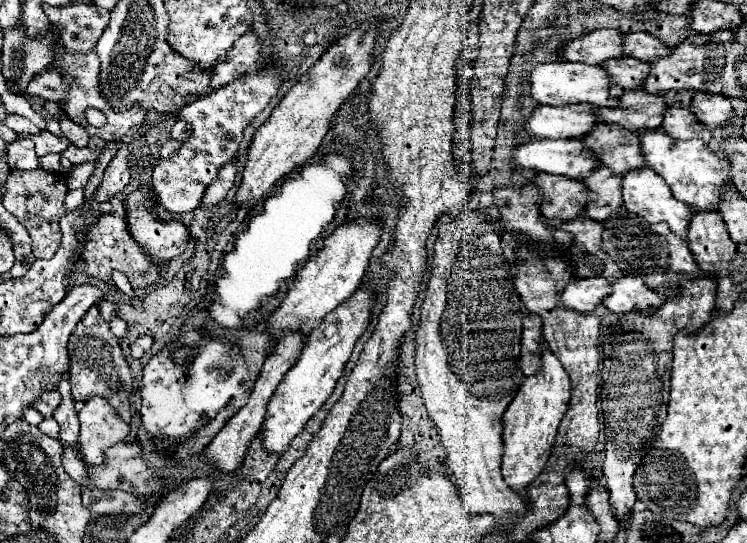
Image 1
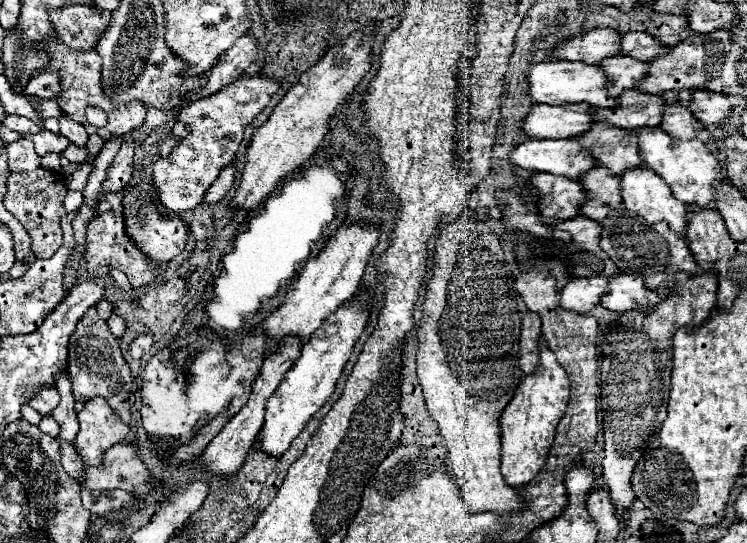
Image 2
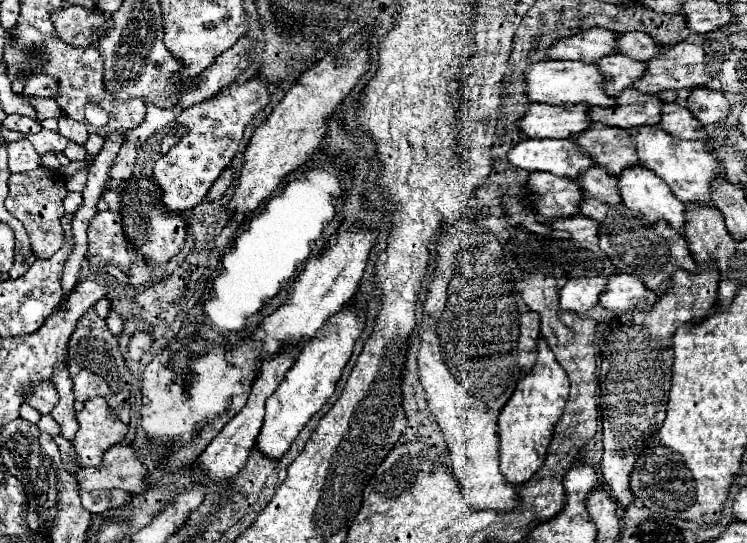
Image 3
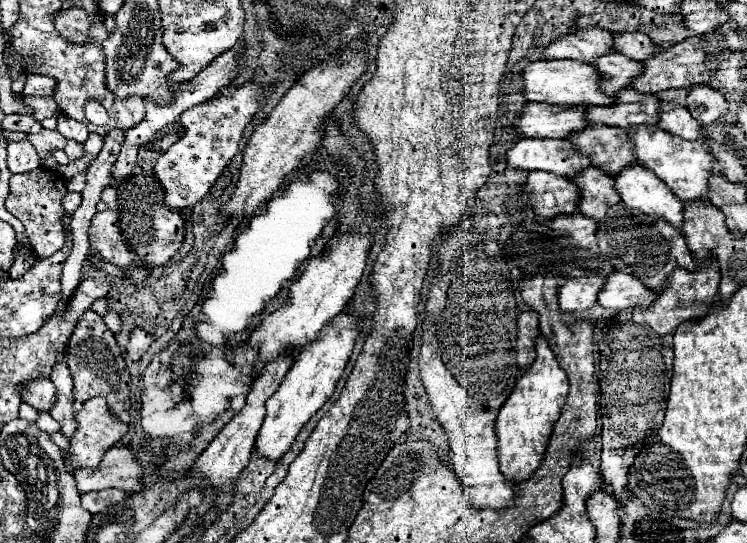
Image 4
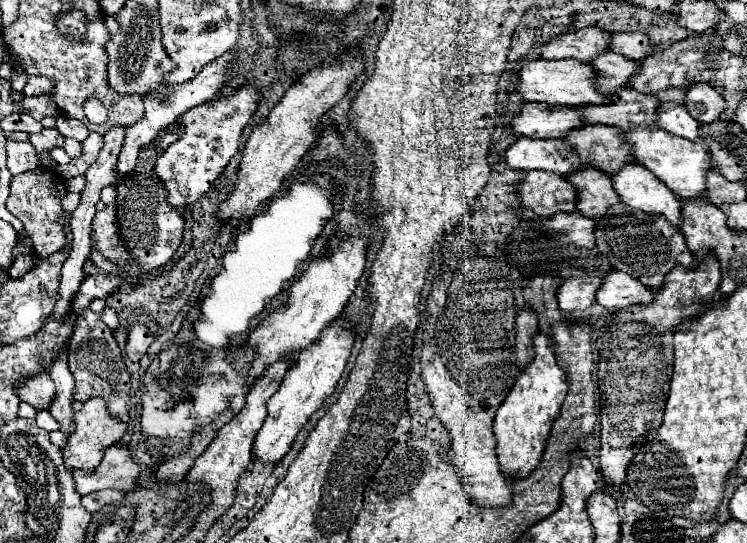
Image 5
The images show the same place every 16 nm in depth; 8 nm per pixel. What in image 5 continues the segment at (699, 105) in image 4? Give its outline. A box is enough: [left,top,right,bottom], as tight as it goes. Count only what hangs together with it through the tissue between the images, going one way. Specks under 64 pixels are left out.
[686,84,726,124]

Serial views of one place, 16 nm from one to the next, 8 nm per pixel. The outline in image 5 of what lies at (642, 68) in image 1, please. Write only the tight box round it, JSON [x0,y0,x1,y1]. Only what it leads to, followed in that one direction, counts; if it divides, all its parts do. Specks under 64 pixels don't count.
[592,52,640,94]

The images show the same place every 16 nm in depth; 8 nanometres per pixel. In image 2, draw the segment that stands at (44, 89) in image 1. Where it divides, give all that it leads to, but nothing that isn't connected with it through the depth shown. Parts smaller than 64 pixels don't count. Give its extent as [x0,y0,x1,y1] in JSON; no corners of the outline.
[26,72,62,100]

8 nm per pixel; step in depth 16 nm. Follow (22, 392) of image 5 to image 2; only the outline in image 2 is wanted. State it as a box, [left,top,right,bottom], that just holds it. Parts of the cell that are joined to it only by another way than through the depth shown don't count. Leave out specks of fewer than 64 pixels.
[32,388,60,416]

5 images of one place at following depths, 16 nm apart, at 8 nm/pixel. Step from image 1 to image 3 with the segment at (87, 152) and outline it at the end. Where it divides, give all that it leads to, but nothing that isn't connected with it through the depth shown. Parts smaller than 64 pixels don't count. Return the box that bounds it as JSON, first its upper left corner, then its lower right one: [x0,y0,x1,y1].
[63,141,86,161]

